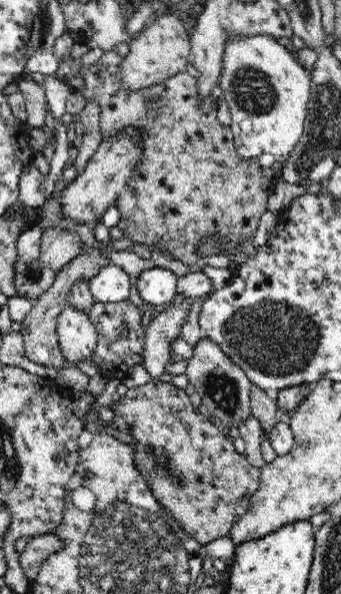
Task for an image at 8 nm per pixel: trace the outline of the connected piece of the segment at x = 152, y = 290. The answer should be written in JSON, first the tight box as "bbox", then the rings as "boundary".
{"bbox":[136,266,178,306],"boundary":[[[160,266],[140,272],[136,285],[141,301],[158,306],[169,303],[178,291],[178,278],[174,271]]]}

